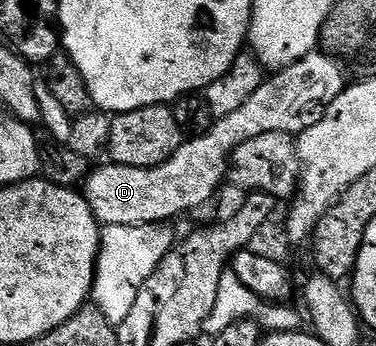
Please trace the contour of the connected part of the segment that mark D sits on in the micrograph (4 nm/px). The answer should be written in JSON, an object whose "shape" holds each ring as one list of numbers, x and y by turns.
{"shape":[[312,52,306,54,301,60,297,60,292,66,284,66,278,71,275,79,264,81,263,86,252,98,237,112,218,119,210,130,200,133,192,140,184,141,183,147,160,166,149,168,133,168,118,164,96,165,87,175,81,186,81,193,95,211,100,223,108,226,153,226,167,224,178,214,186,210,195,210,203,206,219,190,223,177,228,177,229,163,232,161,234,152,239,146,249,140,253,140,262,134,278,134,280,132,292,136,302,135,304,130,313,128,327,114,327,109,341,96,349,85,349,79,343,75,343,66,338,57,326,52]]}

